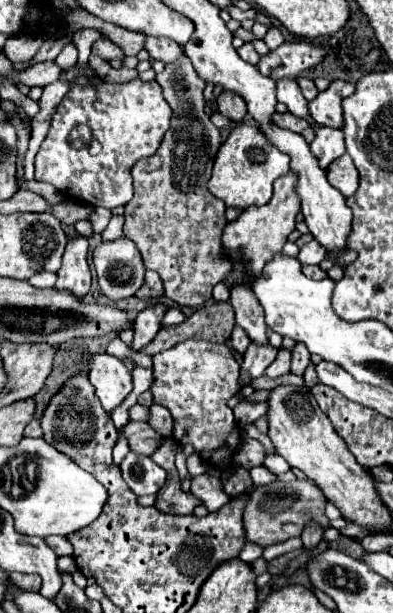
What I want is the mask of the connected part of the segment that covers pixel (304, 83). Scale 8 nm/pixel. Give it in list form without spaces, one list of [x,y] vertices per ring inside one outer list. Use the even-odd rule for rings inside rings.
[[[297,79],[297,83],[299,83],[299,87],[301,87],[301,91],[303,91],[303,97],[307,99],[307,101],[313,101],[315,97],[317,97],[317,87],[315,87],[315,83],[311,81],[311,79]]]

